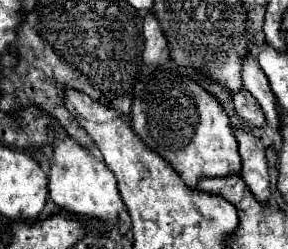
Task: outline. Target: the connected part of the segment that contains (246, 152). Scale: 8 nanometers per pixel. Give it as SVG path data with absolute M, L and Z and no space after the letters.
M237 131L235 137L239 143L239 155L243 159L243 181L247 183L255 199L265 203L271 197L269 165L265 159L265 147L261 139L249 131Z

